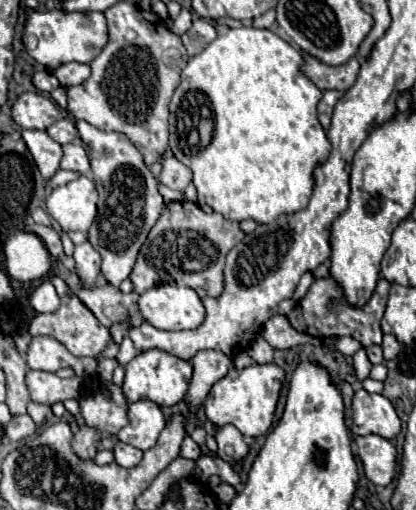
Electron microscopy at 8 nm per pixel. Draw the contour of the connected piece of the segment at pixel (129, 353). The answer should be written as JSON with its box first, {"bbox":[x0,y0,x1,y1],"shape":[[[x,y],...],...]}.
{"bbox":[116,337,136,367],"shape":[[[124,337],[124,341],[122,341],[122,345],[120,345],[120,351],[118,351],[118,355],[116,355],[116,359],[118,359],[118,363],[124,367],[124,365],[128,365],[134,357],[136,357],[136,347],[134,347],[134,343],[128,339],[128,337]]]}

